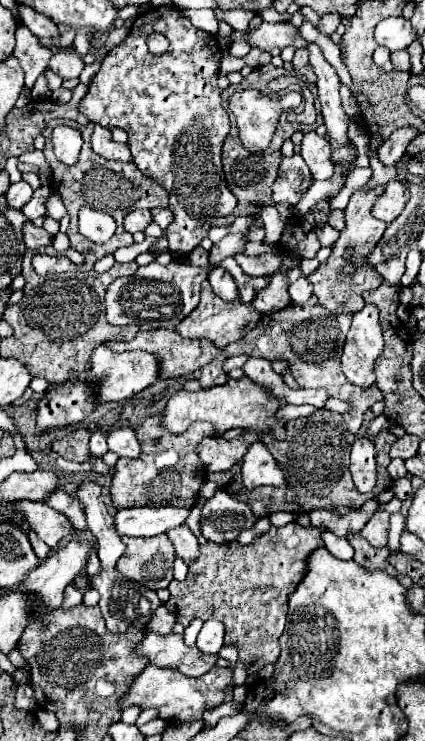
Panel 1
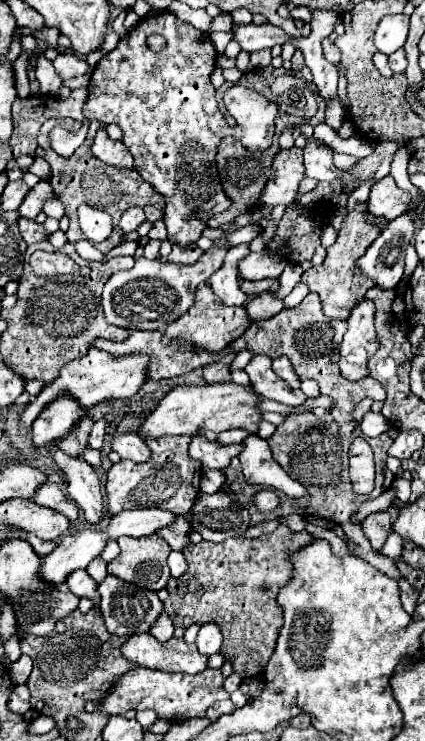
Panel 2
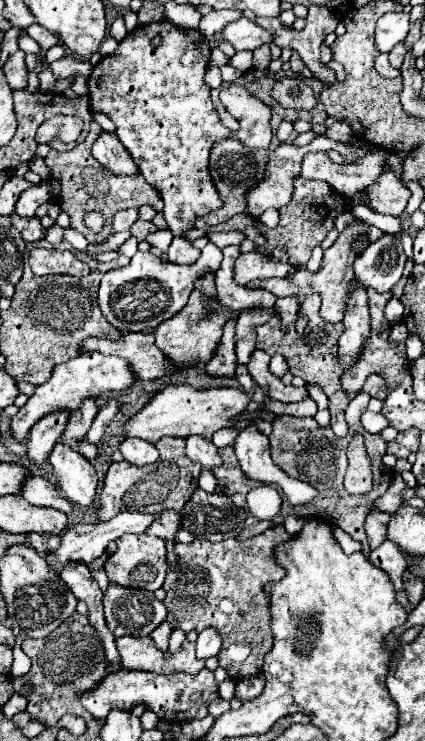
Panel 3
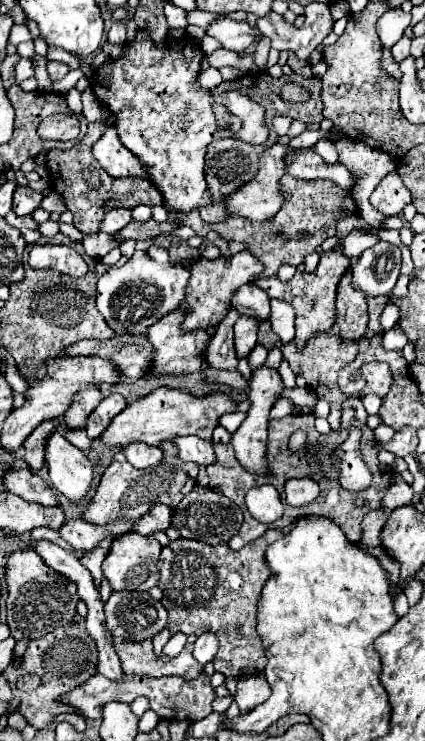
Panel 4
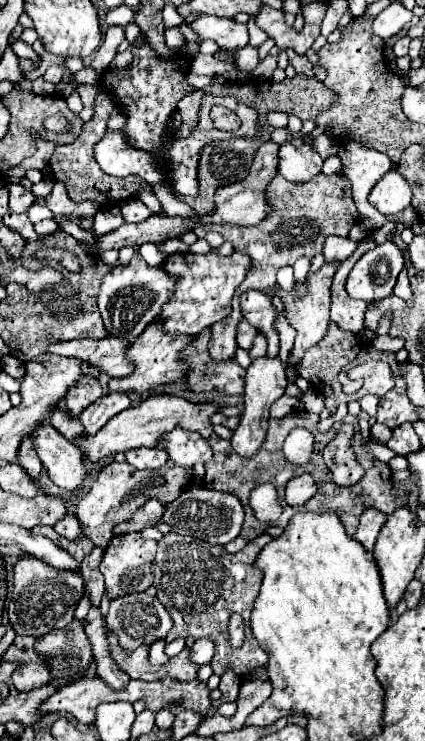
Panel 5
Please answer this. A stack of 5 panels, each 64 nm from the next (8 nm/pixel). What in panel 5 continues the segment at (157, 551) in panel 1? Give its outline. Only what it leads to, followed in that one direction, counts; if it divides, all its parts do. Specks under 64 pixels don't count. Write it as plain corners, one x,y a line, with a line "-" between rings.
138,532
114,536
110,540
110,544
106,546
104,556
102,556
102,564
100,564
100,572
102,572
104,582
106,582
108,598
112,600
112,598
120,598
124,594
144,592
152,584
150,564
154,560
154,554
156,554
156,542
144,540

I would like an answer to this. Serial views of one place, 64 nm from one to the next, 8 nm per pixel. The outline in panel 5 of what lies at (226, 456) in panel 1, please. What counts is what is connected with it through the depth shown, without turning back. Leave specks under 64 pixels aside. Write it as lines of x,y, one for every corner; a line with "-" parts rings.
182,426
168,432
166,438
160,438
160,442
154,448
166,450
170,460
178,466
194,466
198,462
206,464
212,458
212,448
208,440
196,432
184,430

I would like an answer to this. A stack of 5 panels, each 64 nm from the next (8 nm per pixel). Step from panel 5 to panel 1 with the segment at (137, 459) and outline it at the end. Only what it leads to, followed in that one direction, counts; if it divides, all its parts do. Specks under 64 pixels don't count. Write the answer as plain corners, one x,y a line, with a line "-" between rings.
130,428
112,430
108,436
108,448
124,458
138,458
142,452
140,442
138,442
134,430
130,430

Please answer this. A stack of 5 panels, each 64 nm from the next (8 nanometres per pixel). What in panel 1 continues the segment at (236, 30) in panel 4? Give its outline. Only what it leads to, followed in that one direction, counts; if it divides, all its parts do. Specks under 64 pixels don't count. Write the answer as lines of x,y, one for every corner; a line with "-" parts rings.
262,22
258,28
246,30
244,32
244,40
252,46
252,48
260,48
260,50
272,50
272,48
284,48
284,46
294,46
294,48
304,48
306,40
302,40
298,36
298,28
294,28
292,24
268,24

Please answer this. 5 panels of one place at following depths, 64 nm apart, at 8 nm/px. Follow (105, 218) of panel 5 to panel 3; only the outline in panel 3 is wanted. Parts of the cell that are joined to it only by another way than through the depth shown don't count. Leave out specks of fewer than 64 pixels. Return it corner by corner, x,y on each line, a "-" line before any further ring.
128,208
128,210
120,210
114,214
112,218
112,230
114,232
122,232
122,230
128,230
138,218
138,210
136,208

